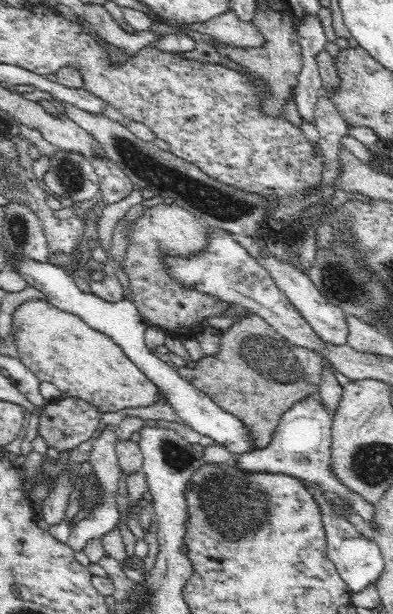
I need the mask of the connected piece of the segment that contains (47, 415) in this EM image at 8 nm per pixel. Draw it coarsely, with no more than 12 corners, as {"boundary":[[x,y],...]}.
{"boundary":[[63,394],[37,410],[48,448],[90,440],[102,418],[93,404]]}

